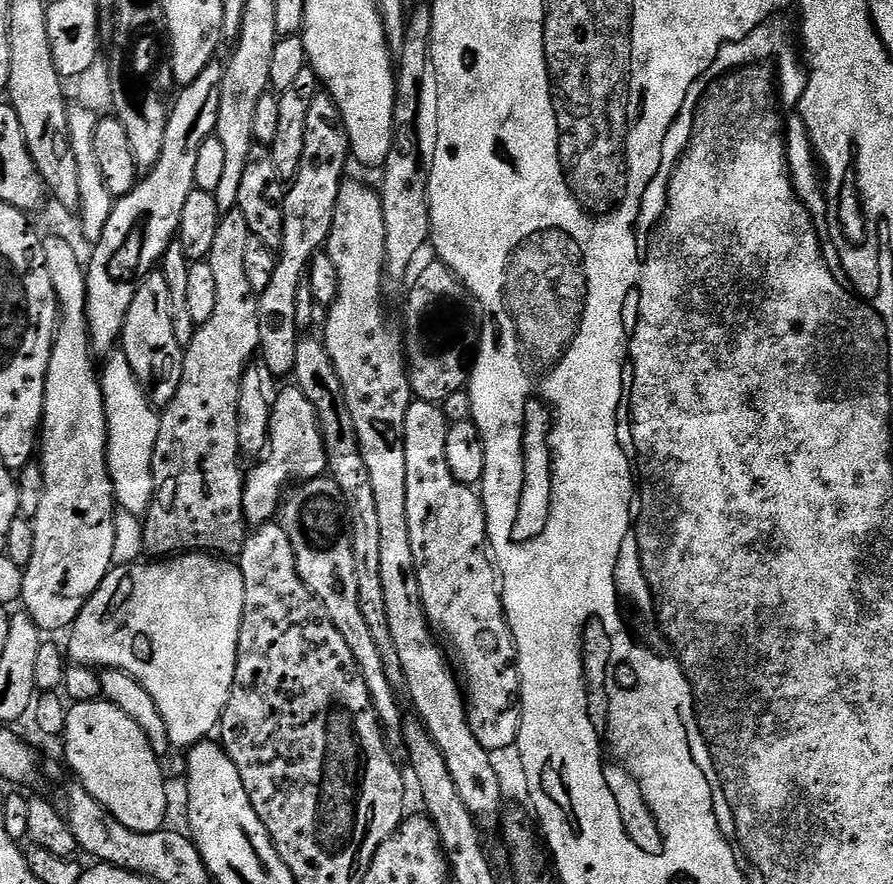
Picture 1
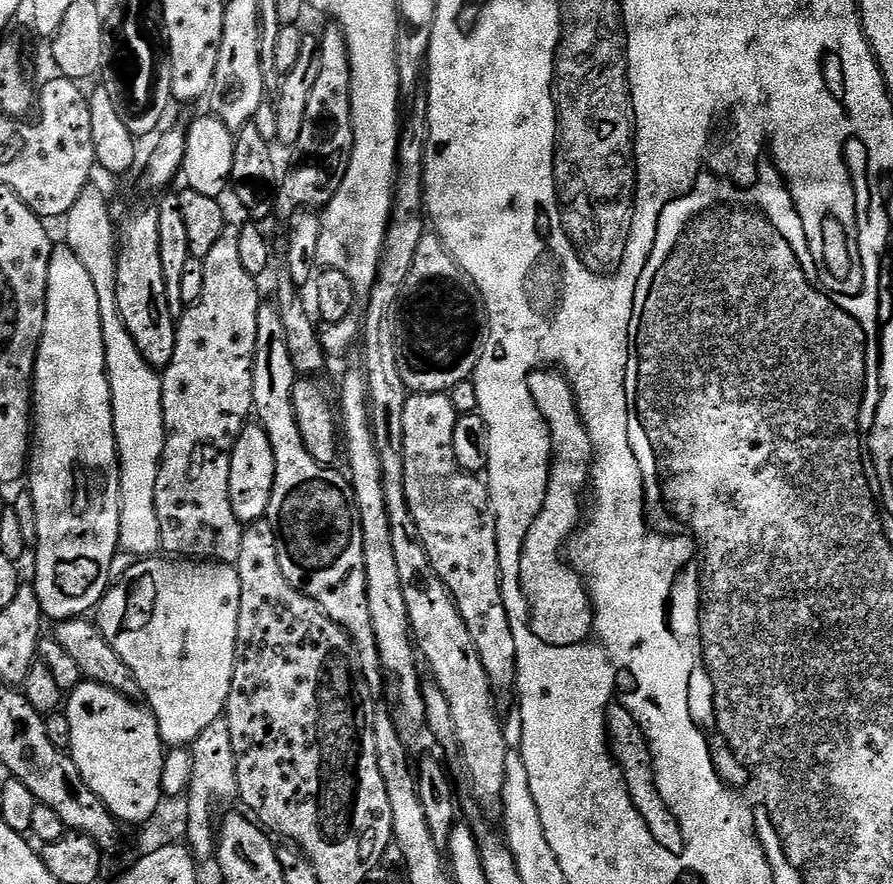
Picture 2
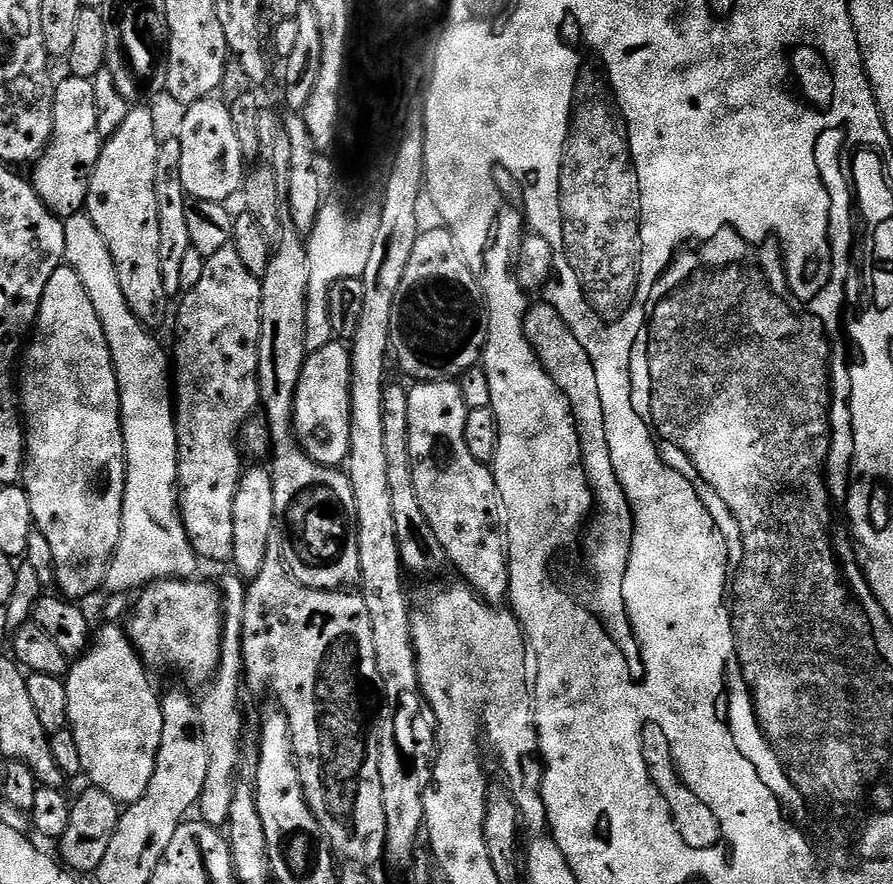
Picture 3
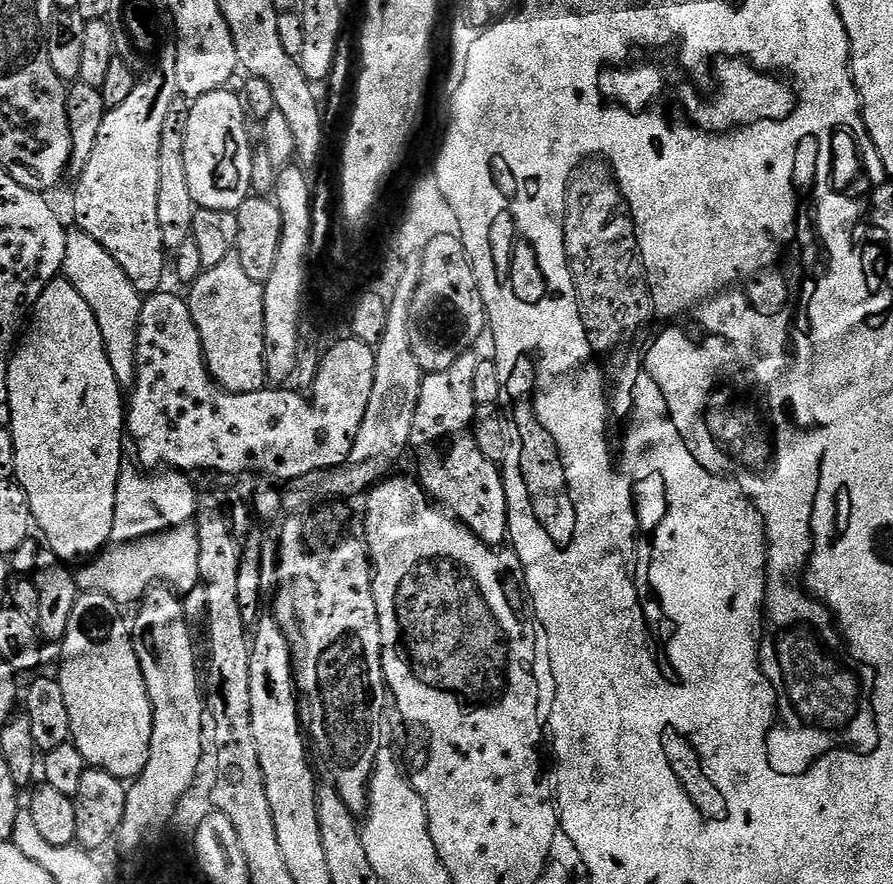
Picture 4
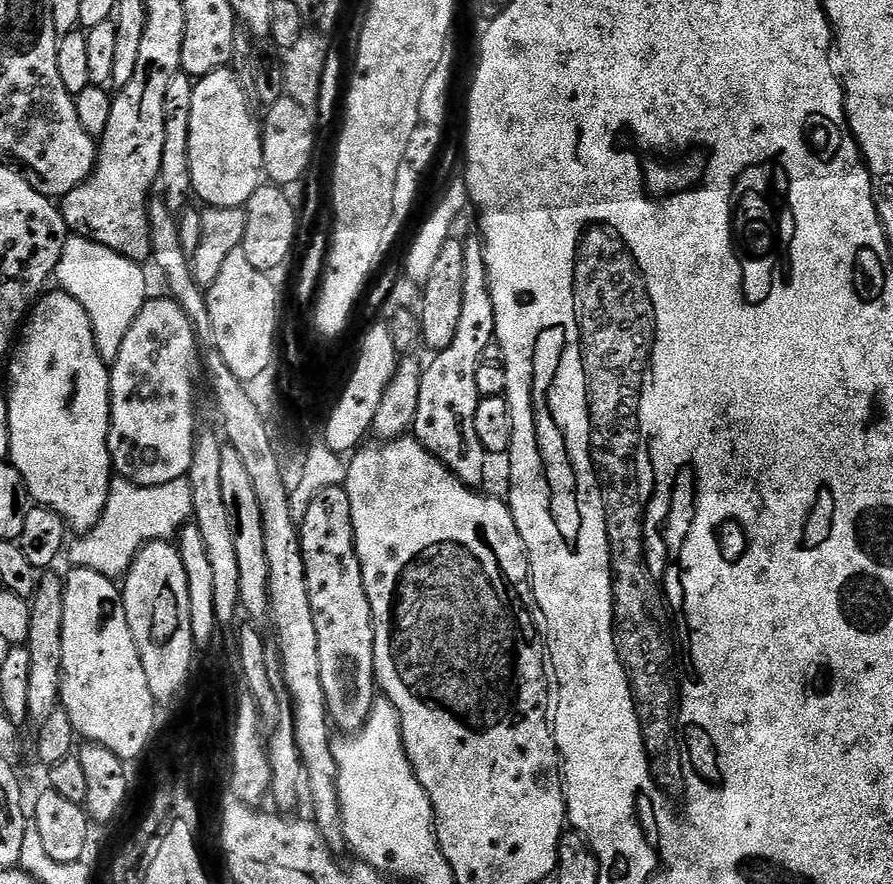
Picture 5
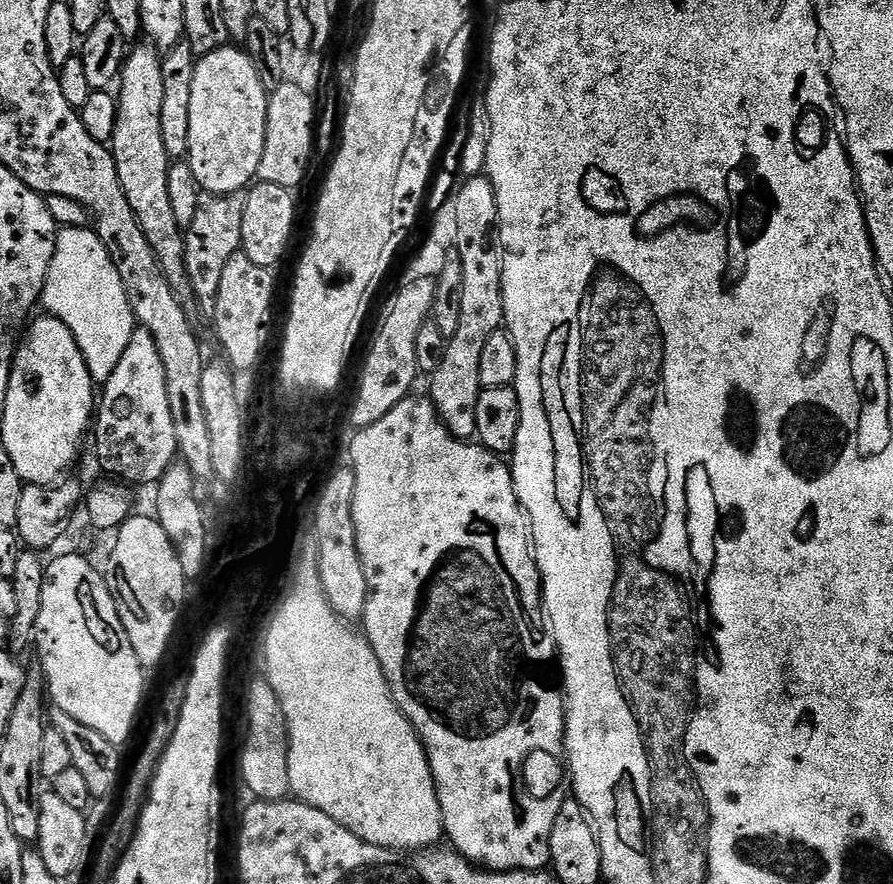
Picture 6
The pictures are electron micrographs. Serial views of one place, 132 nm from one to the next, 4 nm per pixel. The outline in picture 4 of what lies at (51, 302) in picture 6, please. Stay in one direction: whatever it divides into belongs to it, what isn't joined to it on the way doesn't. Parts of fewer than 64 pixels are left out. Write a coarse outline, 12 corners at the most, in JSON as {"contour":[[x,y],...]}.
{"contour":[[73,227],[63,275],[94,310],[110,370],[136,383],[142,293]]}

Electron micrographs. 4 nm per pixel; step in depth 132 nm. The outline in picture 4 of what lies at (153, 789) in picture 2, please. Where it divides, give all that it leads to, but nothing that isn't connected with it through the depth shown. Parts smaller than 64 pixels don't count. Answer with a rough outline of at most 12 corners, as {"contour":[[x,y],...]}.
{"contour":[[77,595],[58,679],[85,765],[135,781],[152,707],[121,605]]}

